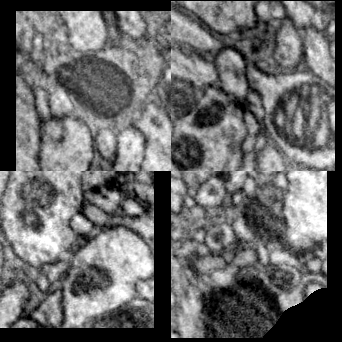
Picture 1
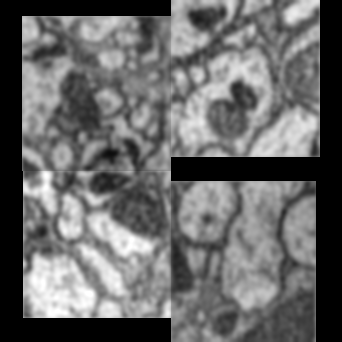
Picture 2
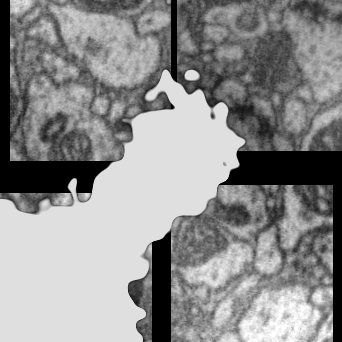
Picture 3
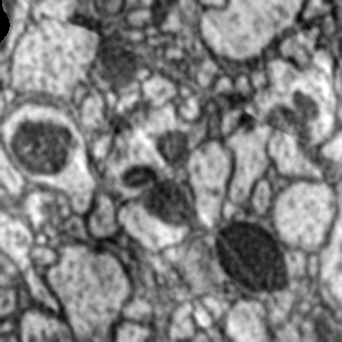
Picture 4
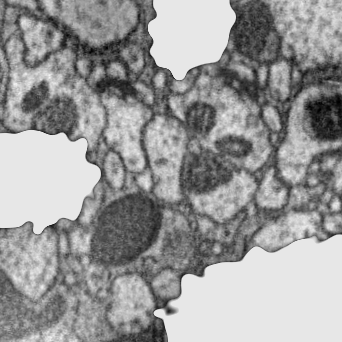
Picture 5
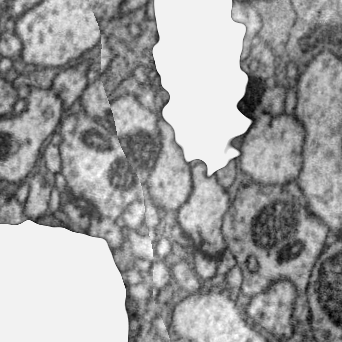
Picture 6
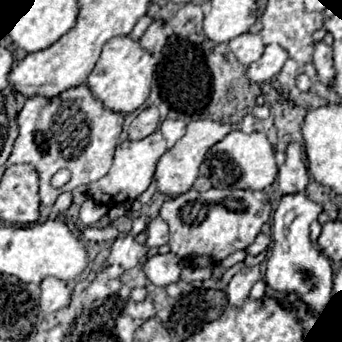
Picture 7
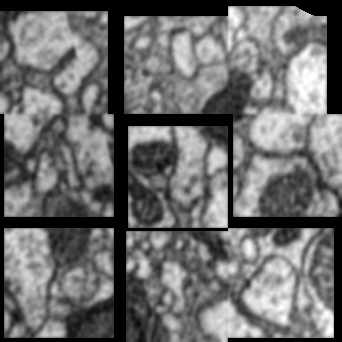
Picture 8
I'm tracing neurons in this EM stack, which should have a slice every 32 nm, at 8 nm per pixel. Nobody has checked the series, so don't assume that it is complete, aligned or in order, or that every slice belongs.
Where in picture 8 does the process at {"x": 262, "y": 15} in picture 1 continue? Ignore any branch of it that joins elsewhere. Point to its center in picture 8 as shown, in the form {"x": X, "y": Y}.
{"x": 0, "y": 47}

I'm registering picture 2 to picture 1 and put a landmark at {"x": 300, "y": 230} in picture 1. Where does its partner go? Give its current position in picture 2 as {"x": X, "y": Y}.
{"x": 50, "y": 76}

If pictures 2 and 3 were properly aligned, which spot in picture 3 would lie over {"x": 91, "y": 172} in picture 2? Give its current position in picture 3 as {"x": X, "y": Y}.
{"x": 249, "y": 204}

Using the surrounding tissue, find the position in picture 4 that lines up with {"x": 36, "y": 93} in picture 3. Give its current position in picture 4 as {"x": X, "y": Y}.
{"x": 323, "y": 68}

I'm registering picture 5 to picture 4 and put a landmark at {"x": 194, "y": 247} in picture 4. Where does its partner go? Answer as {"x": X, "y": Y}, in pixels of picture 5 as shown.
{"x": 182, "y": 218}

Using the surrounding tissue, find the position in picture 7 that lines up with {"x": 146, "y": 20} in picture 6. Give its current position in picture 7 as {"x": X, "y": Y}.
{"x": 301, "y": 66}

